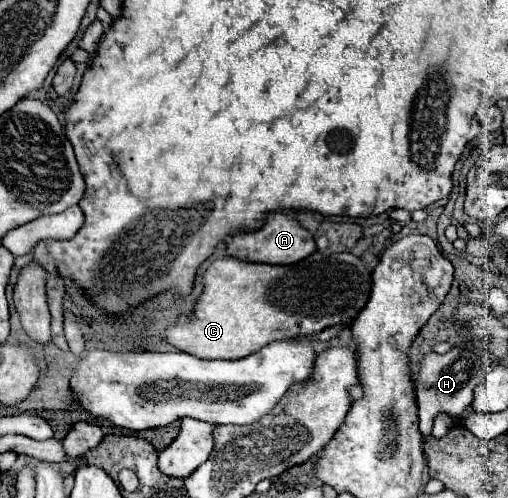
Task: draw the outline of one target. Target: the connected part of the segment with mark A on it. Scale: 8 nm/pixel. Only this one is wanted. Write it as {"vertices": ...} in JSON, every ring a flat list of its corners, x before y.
{"vertices":[[268,212,264,216,264,224,260,230,248,230,228,236,226,240,226,252,232,258,244,260,244,262,260,262,260,264,296,264,302,258,310,256,316,250,312,234,304,230,292,216,284,212]]}

